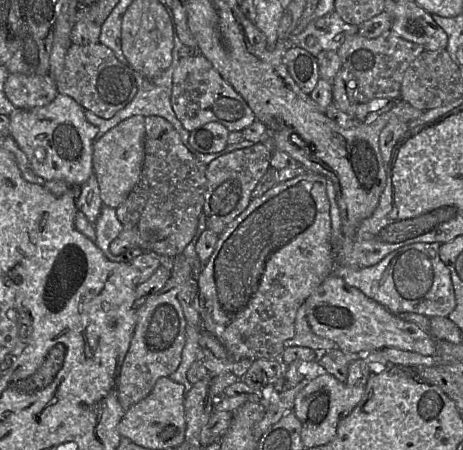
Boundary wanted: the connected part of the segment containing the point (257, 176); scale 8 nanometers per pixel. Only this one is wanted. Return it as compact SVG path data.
M267 143L254 145L226 153L209 163L206 168L207 186L203 212L206 227L217 235L240 215L252 199L252 191L270 167L273 148Z

